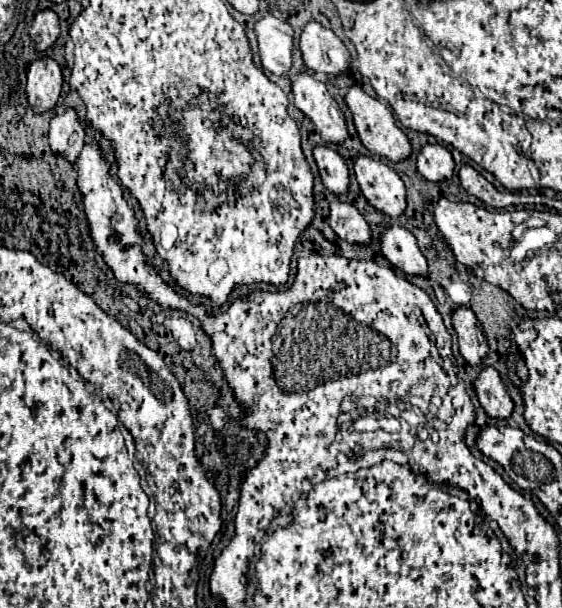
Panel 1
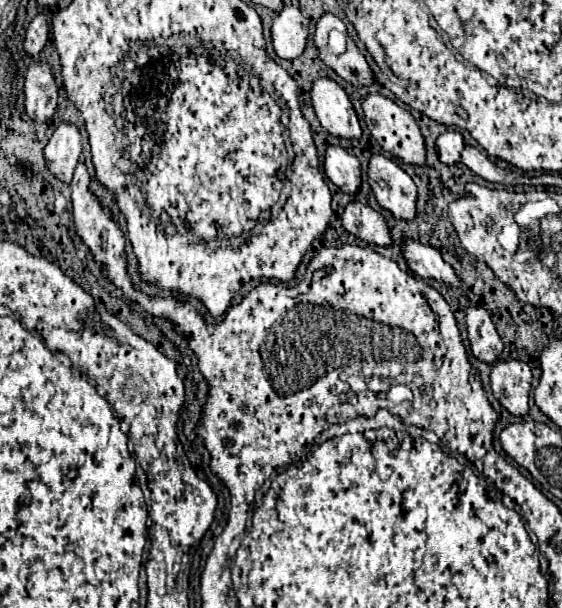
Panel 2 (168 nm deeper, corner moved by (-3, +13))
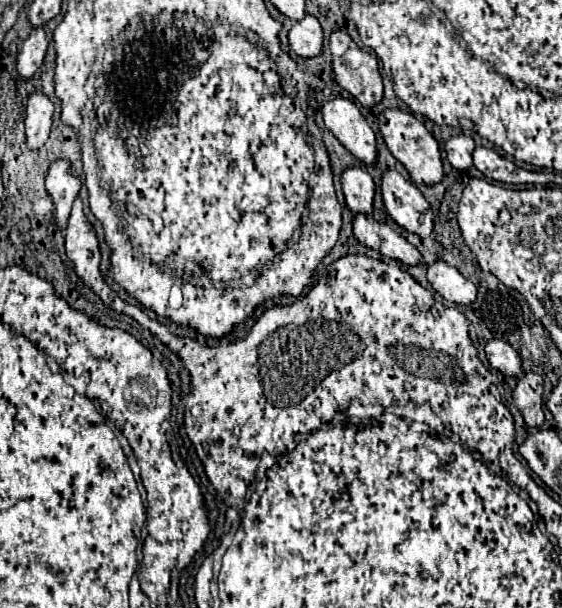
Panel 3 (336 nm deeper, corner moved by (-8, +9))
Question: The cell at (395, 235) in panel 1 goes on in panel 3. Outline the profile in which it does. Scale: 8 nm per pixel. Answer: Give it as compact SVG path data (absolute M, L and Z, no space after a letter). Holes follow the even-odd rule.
M445 261L427 265L427 279L433 285L433 289L449 303L469 305L475 301L477 287Z

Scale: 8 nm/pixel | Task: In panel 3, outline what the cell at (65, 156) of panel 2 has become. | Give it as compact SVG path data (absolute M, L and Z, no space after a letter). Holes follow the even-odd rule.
M57 159L49 167L45 187L47 187L47 193L55 201L57 225L59 229L65 229L73 201L81 189L81 179L73 173L73 167L67 159Z

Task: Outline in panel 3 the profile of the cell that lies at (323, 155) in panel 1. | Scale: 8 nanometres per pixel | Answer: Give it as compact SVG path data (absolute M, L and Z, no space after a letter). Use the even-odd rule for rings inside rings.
M347 167L341 173L341 185L343 185L347 207L353 213L371 215L373 195L375 195L375 183L371 175L361 167Z

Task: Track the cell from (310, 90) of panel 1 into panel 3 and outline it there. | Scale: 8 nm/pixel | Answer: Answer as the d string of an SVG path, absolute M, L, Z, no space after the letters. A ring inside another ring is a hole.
M335 97L329 99L323 107L325 127L361 161L373 163L377 157L375 133L357 109L357 105L349 99Z

